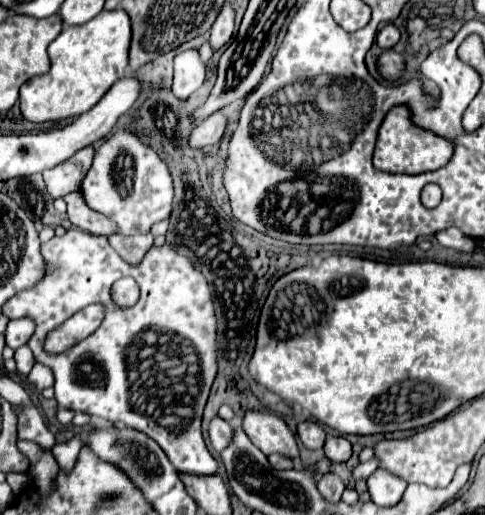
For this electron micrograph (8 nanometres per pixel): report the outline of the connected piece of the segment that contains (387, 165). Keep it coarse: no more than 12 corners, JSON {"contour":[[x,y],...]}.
{"contour":[[407,106],[381,124],[373,164],[421,174],[453,156],[453,142],[411,122]]}

